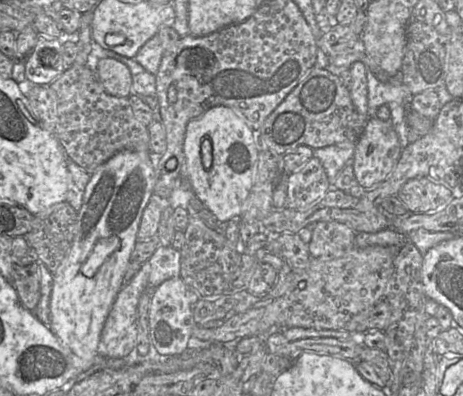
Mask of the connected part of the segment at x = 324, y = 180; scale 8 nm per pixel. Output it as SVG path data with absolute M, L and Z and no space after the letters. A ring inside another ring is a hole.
M316 157L287 175L286 208L306 210L325 196L332 187L326 171Z

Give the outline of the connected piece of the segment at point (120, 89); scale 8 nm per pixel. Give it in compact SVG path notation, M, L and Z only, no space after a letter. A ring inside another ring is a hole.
M103 58L98 62L97 76L105 91L116 97L130 97L132 76L129 68L114 58Z

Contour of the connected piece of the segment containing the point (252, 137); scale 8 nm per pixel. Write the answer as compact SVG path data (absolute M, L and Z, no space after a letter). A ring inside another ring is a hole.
M214 106L187 124L184 139L186 178L193 192L223 225L229 220L239 219L242 205L256 180L259 151L258 131L254 131L239 114L227 106Z

